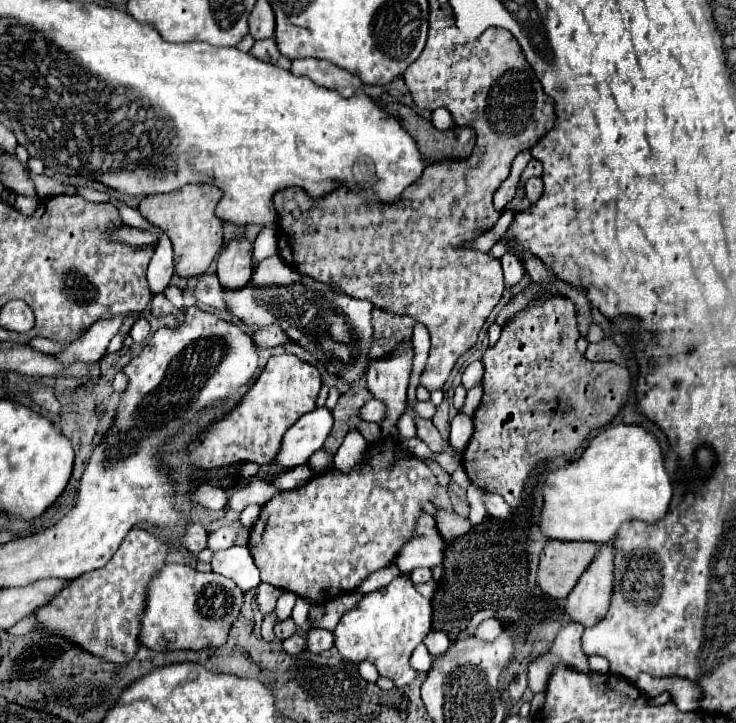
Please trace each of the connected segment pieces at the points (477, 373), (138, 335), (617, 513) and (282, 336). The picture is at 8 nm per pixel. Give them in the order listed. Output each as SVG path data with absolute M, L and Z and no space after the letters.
M472 361L472 363L466 367L464 375L462 375L462 385L464 385L464 389L472 389L472 387L480 385L482 375L484 375L484 365L482 365L482 361Z
M140 317L140 319L132 325L132 329L130 329L130 335L132 335L132 339L134 339L136 343L142 343L142 341L148 337L148 333L150 333L150 325L148 325L148 321L146 321L144 317Z
M610 425L588 443L578 461L548 473L540 527L550 539L612 543L626 521L660 521L670 507L672 491L658 439L642 425Z
M266 325L266 327L258 327L256 333L252 335L252 339L256 339L258 347L274 347L274 345L286 345L292 343L292 339L286 335L286 331L278 325Z

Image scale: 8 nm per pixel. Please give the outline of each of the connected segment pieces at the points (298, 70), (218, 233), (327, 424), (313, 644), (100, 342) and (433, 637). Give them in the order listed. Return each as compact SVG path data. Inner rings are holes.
M296 59L292 61L290 71L298 77L308 77L320 87L324 85L326 89L342 91L346 95L358 93L358 87L360 87L361 80L356 75L320 59Z
M186 185L178 191L166 195L148 195L140 201L140 215L146 217L152 225L160 227L164 233L168 233L174 245L174 269L178 277L190 279L194 275L202 275L220 251L224 223L214 213L218 199L220 189L212 185Z
M316 407L310 413L304 413L284 435L282 449L276 455L276 463L288 469L304 465L308 457L318 451L332 431L332 411L324 407Z
M310 629L308 631L308 651L312 653L322 653L326 649L334 647L334 633L324 631L324 629Z
M116 315L112 319L100 319L96 321L78 341L74 341L66 351L62 351L58 357L64 363L70 363L74 359L80 361L98 361L110 343L110 339L120 331L126 315Z
M430 631L428 639L424 639L424 645L432 653L432 657L442 657L450 647L450 639L444 631Z

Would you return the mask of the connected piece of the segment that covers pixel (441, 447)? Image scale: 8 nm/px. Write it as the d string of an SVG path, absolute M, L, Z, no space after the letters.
M418 419L418 421L416 421L416 429L418 429L418 437L420 437L434 453L456 453L458 457L462 457L464 451L456 451L448 441L444 441L442 435L438 433L438 429L432 425L432 421Z

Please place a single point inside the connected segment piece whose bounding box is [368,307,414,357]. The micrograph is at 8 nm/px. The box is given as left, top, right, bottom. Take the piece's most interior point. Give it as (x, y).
(388, 326)

